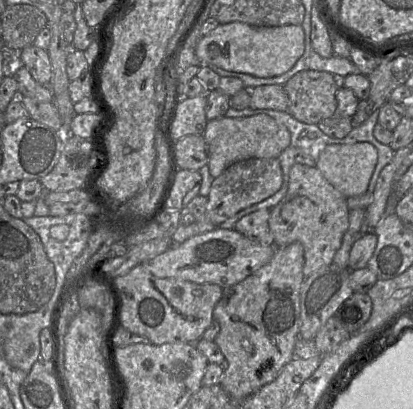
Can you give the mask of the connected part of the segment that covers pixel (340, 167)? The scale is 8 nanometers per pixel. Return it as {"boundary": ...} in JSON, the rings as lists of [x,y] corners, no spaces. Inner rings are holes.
{"boundary":[[[369,142],[330,144],[320,152],[316,167],[331,185],[349,198],[360,196],[366,192],[377,159],[377,149]]]}

